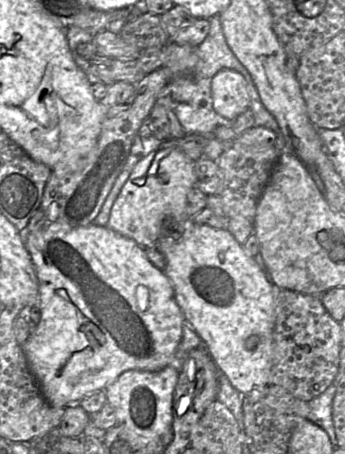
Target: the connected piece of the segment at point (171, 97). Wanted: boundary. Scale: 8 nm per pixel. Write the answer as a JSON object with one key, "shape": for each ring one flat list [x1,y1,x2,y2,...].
{"shape":[[213,16,208,20,210,23,208,35,203,42,196,47,196,53,198,55,196,66,190,73,173,78,162,89,157,97,156,103,164,105,174,112,183,127,185,134,210,134,214,132,217,126,232,127,233,121,219,115,213,108,211,83,213,77,220,70,234,70,240,73,246,81,250,97,249,108,253,111,254,126,264,126,273,130,277,135,274,146,281,152,285,151,286,140,281,133,279,125,274,116,263,105,250,73,241,64,228,46,223,34,220,16]]}

